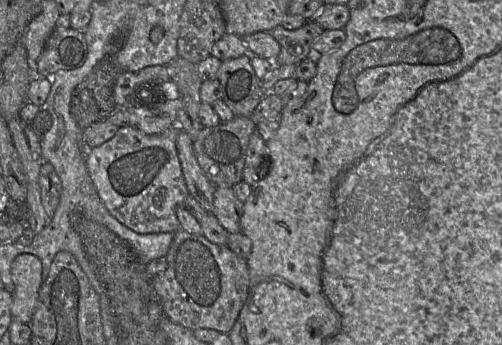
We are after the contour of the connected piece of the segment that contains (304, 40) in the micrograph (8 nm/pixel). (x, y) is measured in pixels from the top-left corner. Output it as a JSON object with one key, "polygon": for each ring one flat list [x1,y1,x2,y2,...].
{"polygon":[[307,21,304,26,295,30,288,30,282,26,274,28,270,33,280,44,275,64,299,64,310,56,312,43,323,31,324,29,313,21]]}

